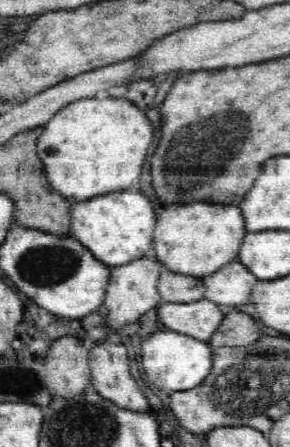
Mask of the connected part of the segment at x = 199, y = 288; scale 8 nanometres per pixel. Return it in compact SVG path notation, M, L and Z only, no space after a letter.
M162 266L157 291L161 303L187 303L205 298L206 289L202 278L175 273Z

